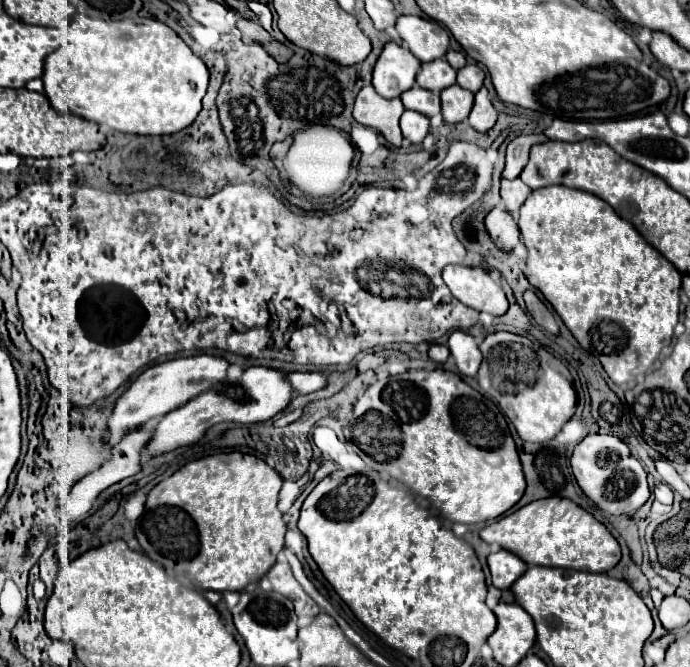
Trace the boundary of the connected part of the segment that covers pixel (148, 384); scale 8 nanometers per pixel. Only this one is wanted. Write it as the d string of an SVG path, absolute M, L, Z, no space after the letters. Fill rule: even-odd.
M211 355L183 357L183 359L165 361L165 363L147 367L141 375L137 375L137 379L127 387L127 391L121 397L117 397L113 413L107 417L107 435L111 435L111 439L119 439L143 427L151 419L157 421L159 417L167 415L169 411L177 409L179 405L187 403L199 393L207 391L211 385L223 381L227 367L229 363L225 359L211 357Z

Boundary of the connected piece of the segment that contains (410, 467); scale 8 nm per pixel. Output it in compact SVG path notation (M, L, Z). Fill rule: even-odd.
M445 369L407 371L367 387L353 409L351 441L361 449L359 455L367 467L387 473L411 491L427 497L431 505L453 523L471 525L497 519L523 497L527 487L505 415L493 401L485 399L459 375Z

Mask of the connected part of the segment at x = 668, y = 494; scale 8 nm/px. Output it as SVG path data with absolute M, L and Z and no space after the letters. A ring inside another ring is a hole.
M655 483L653 495L655 495L657 501L663 501L663 503L667 503L667 505L673 503L673 491L671 491L665 483Z

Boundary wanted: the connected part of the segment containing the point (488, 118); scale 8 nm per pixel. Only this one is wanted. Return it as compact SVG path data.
M485 87L479 93L475 93L475 105L473 105L467 121L477 133L487 133L495 125L497 111L495 111Z

